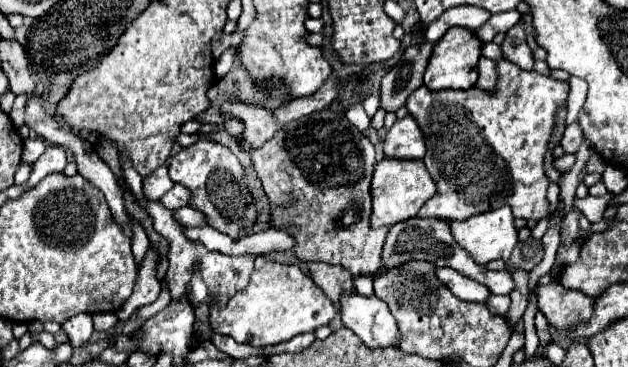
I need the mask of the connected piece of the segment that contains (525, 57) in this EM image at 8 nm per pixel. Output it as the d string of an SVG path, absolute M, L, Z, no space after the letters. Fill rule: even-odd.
M521 21L507 31L507 37L501 47L503 47L505 59L513 61L515 65L519 65L525 71L533 71L533 55L531 55L527 41L525 41L525 31L523 31Z

